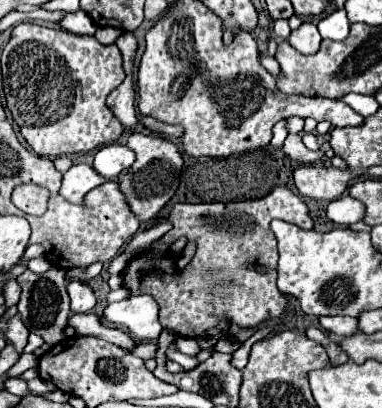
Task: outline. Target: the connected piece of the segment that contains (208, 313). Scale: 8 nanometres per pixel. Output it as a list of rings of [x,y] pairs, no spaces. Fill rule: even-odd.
[[[276,187],[266,197],[252,199],[252,201],[200,203],[200,205],[178,203],[178,205],[174,205],[168,219],[172,221],[174,227],[162,239],[166,239],[166,243],[174,243],[178,237],[184,235],[184,237],[188,237],[188,241],[196,241],[198,249],[196,249],[192,263],[188,263],[188,267],[180,271],[174,267],[174,261],[170,257],[166,257],[166,255],[154,257],[152,253],[144,253],[144,255],[134,257],[128,263],[128,267],[122,271],[124,287],[130,289],[130,295],[148,293],[158,301],[162,327],[176,331],[176,335],[196,339],[196,337],[204,335],[206,329],[218,325],[220,321],[230,321],[230,323],[236,323],[238,327],[248,329],[248,327],[256,327],[258,323],[262,323],[268,317],[278,317],[284,311],[286,297],[276,287],[274,267],[278,261],[278,253],[276,253],[274,233],[270,231],[270,221],[282,219],[282,221],[300,225],[302,229],[312,229],[312,219],[308,215],[308,207],[304,205],[304,201],[296,193],[292,193],[288,187]],[[248,263],[256,263],[256,265],[266,267],[266,273],[258,273],[254,269],[248,269]]]

